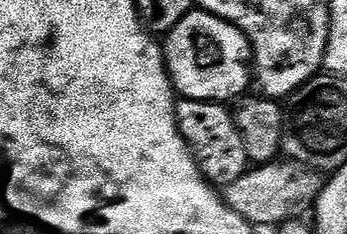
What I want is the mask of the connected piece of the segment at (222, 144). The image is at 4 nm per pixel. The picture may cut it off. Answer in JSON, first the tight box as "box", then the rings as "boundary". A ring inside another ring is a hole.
{"box":[176,99,251,186],"boundary":[[[179,99],[176,104],[178,114],[178,129],[182,132],[182,137],[186,140],[186,145],[190,147],[190,153],[198,163],[198,169],[203,176],[215,186],[225,186],[236,182],[236,178],[243,176],[248,171],[251,163],[248,158],[248,150],[244,150],[244,138],[240,138],[240,130],[234,121],[234,113],[225,103],[217,100],[188,100]]]}

